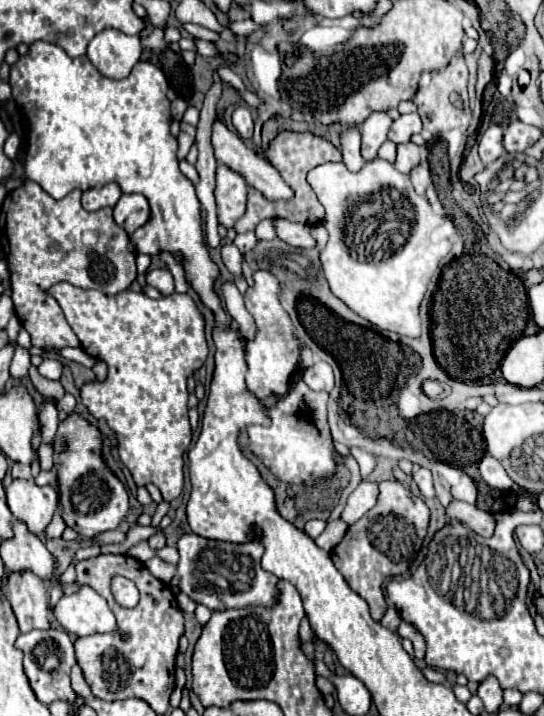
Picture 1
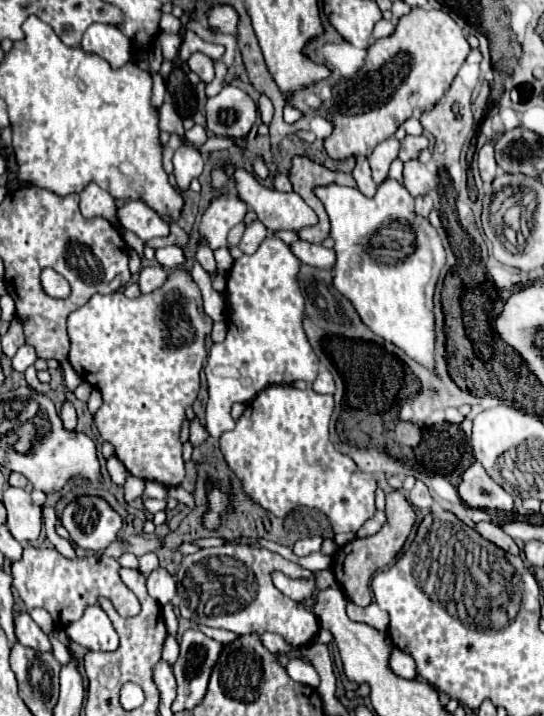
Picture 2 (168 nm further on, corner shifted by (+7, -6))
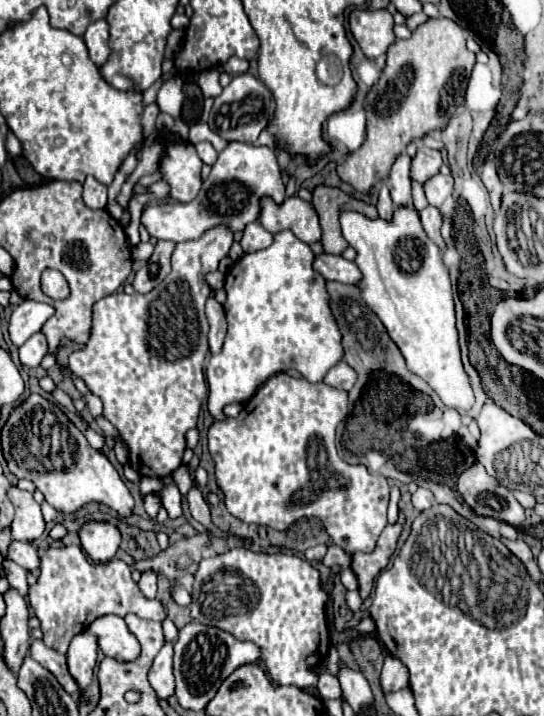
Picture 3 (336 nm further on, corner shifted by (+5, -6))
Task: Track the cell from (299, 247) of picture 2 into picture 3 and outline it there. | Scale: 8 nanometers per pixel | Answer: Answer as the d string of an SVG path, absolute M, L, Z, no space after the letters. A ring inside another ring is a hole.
M317 255L315 271L319 271L327 281L339 281L347 285L359 285L361 271L353 261L343 259L341 255Z

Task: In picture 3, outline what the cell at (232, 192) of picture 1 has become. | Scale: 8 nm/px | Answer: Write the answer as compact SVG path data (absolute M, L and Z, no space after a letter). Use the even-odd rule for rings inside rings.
M213 229L197 241L177 243L171 259L173 269L165 281L145 295L113 293L97 301L93 305L91 339L83 349L69 355L71 373L103 401L105 419L109 419L119 429L123 441L129 447L129 463L143 477L171 475L181 465L185 433L197 425L201 405L207 397L207 383L203 375L205 357L209 353L209 323L205 317L205 301L211 289L207 287L205 275L217 271L219 261L227 257L231 243L233 233L227 229Z

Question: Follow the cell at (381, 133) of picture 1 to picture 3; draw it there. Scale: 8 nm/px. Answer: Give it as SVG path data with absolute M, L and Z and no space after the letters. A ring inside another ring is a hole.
M399 155L387 179L393 203L397 207L411 207L411 159L409 155Z

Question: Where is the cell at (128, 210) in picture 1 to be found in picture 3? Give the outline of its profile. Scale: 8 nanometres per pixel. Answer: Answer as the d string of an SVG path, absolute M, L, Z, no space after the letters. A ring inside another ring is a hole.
M231 141L219 153L219 159L213 163L209 177L203 181L203 187L193 201L149 205L141 215L141 223L151 237L173 243L199 239L203 231L209 231L211 227L227 227L227 231L235 233L243 231L247 223L259 219L263 197L273 199L277 205L285 201L285 185L281 181L275 151L265 145Z

